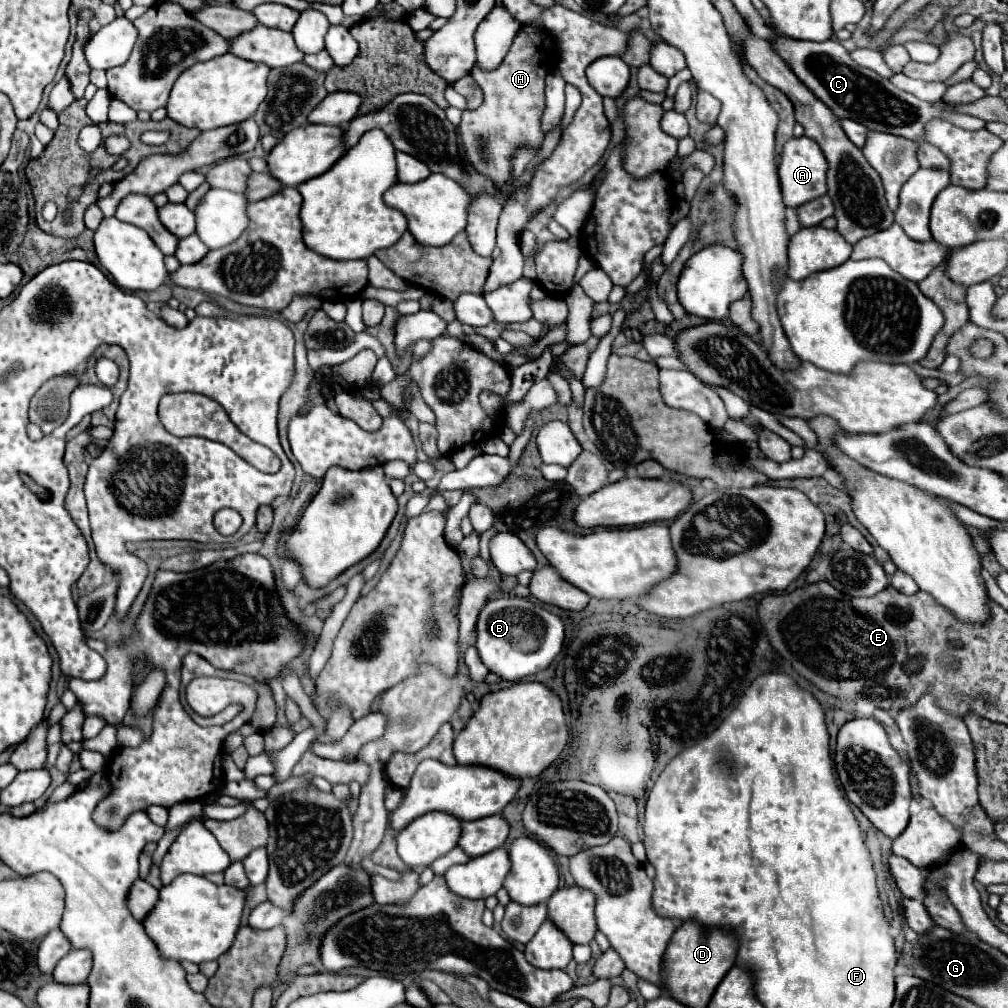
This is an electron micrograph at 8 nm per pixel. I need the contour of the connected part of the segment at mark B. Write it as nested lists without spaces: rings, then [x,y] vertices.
[[[501,597],[487,601],[479,613],[475,631],[475,647],[481,661],[491,673],[505,681],[519,681],[547,669],[563,649],[565,639],[563,621],[525,597]]]

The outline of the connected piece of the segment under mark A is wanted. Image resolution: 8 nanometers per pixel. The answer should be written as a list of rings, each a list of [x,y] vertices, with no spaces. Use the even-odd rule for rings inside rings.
[[[803,135],[799,139],[793,137],[783,145],[781,163],[779,163],[779,181],[781,181],[781,189],[783,189],[783,201],[787,207],[799,207],[807,201],[813,201],[813,199],[825,195],[827,193],[825,175],[827,175],[827,161],[825,161],[825,155],[823,155],[821,147],[817,145],[817,141]]]

